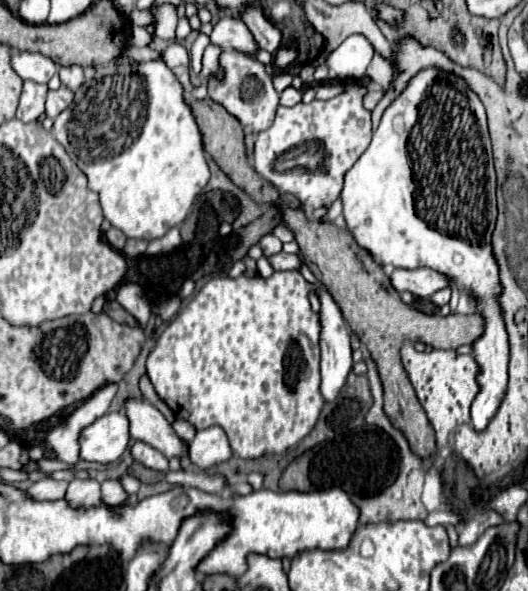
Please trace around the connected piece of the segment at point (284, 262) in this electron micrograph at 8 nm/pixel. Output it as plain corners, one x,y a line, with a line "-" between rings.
277,253
273,257
269,257
271,265
275,267
275,271
299,271
301,269
301,257
299,255
289,255
289,253

